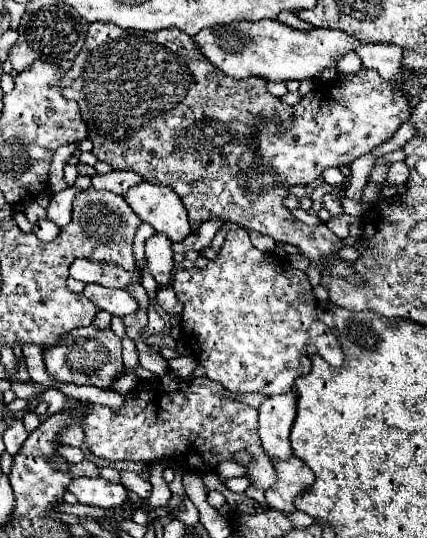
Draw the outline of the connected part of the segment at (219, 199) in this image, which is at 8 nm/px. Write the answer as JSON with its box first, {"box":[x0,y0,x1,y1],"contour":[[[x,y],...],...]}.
{"box":[61,23,363,285],"contour":[[[91,23],[83,49],[61,79],[61,93],[79,103],[81,117],[95,145],[91,153],[97,155],[99,161],[113,165],[113,169],[131,169],[145,181],[171,187],[187,207],[193,231],[207,219],[225,219],[249,231],[269,235],[277,243],[295,245],[309,263],[321,267],[321,275],[341,277],[353,285],[363,283],[353,271],[351,261],[337,257],[343,241],[327,225],[305,225],[283,205],[287,187],[267,187],[261,195],[253,195],[243,187],[249,175],[257,175],[255,151],[247,145],[251,133],[263,119],[291,119],[291,105],[269,95],[265,79],[233,79],[221,75],[221,71],[193,47],[191,37],[175,27],[161,31],[125,31],[111,23]]]}

